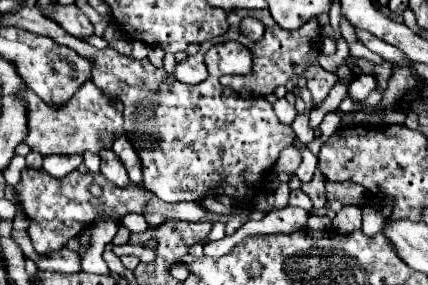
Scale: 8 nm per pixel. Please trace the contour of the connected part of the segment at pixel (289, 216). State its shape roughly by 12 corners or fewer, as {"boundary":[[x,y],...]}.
{"boundary":[[292,206],[270,210],[234,234],[210,242],[206,256],[224,256],[258,234],[294,232],[306,226],[308,212]]}

